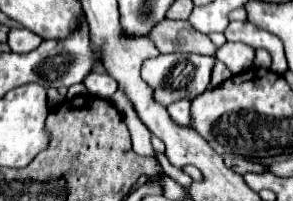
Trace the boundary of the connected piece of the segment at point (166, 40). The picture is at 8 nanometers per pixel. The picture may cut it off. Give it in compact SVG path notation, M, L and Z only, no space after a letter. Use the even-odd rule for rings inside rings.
M166 17L158 25L154 25L148 37L158 47L160 53L200 53L200 55L216 53L216 45L210 41L210 37L198 33L190 25L190 21L174 21Z

